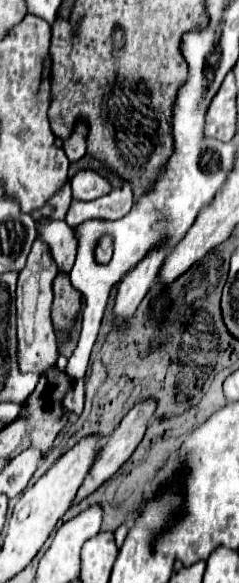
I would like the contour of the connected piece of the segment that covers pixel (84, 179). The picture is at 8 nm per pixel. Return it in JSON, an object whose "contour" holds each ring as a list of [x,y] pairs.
{"contour":[[[81,169],[71,177],[73,197],[81,197],[83,201],[91,201],[103,197],[111,191],[111,183],[93,169]]]}

